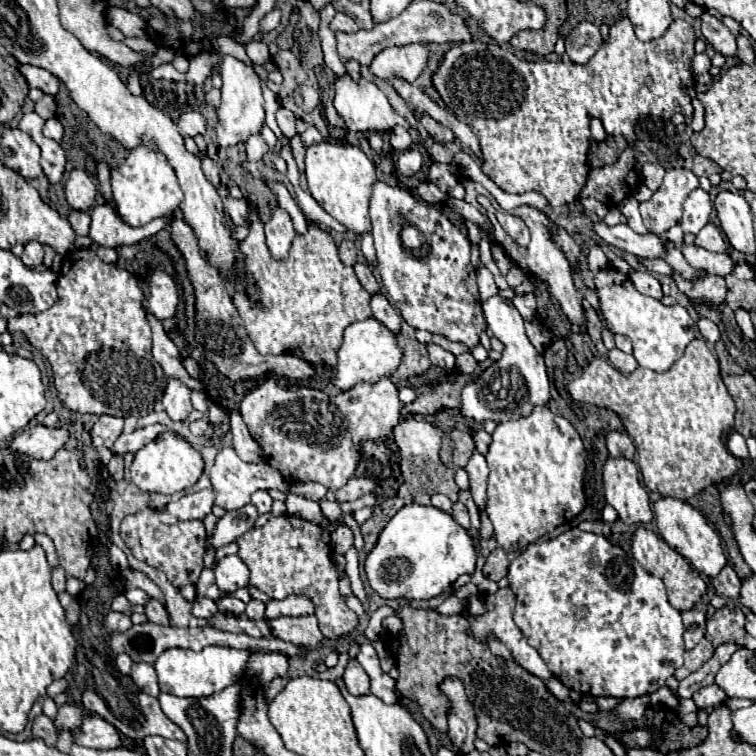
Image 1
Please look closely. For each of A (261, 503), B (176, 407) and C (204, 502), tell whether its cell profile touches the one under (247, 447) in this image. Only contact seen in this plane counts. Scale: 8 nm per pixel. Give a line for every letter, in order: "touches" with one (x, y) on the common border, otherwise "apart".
A: apart
B: apart
C: apart

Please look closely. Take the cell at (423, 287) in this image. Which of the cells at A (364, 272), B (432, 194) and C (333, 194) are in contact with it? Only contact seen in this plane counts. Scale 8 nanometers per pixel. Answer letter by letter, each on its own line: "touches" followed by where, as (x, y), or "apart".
A: touches (379, 281)
B: touches (424, 200)
C: touches (369, 205)

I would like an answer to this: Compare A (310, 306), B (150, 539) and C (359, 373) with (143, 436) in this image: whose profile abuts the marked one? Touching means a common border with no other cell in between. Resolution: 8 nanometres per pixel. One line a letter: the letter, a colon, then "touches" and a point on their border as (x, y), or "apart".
A: apart
B: apart
C: apart

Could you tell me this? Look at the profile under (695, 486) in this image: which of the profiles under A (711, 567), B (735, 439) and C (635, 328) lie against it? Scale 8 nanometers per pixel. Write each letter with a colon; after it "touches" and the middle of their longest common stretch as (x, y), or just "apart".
A: touches (673, 498)
B: touches (730, 450)
C: touches (672, 364)

